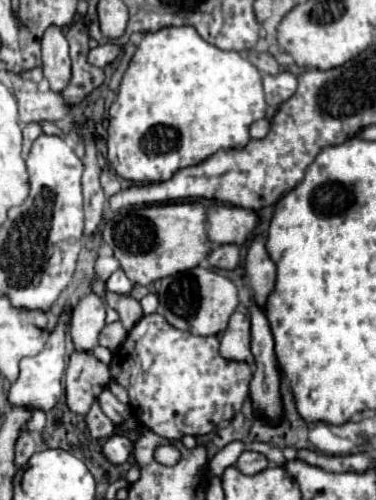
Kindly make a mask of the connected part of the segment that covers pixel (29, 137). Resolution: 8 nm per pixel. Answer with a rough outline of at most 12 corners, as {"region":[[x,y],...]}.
{"region":[[38,123],[22,127],[24,149],[22,155],[28,157],[32,143],[44,131]]}

